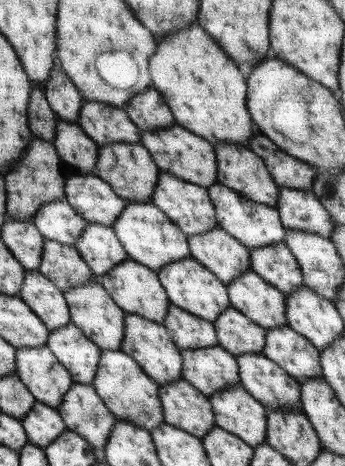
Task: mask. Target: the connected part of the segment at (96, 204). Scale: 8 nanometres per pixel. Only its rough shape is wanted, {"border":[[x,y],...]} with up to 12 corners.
{"border":[[67,170],[66,202],[112,227],[127,204],[95,175]]}

